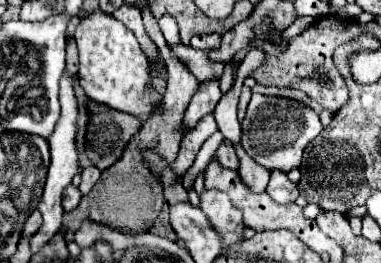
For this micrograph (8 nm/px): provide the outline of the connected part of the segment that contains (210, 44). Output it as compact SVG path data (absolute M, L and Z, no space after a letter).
M212 33L212 35L196 35L190 45L192 45L194 49L214 51L214 49L220 49L220 43L222 43L222 37L220 37L218 33Z

